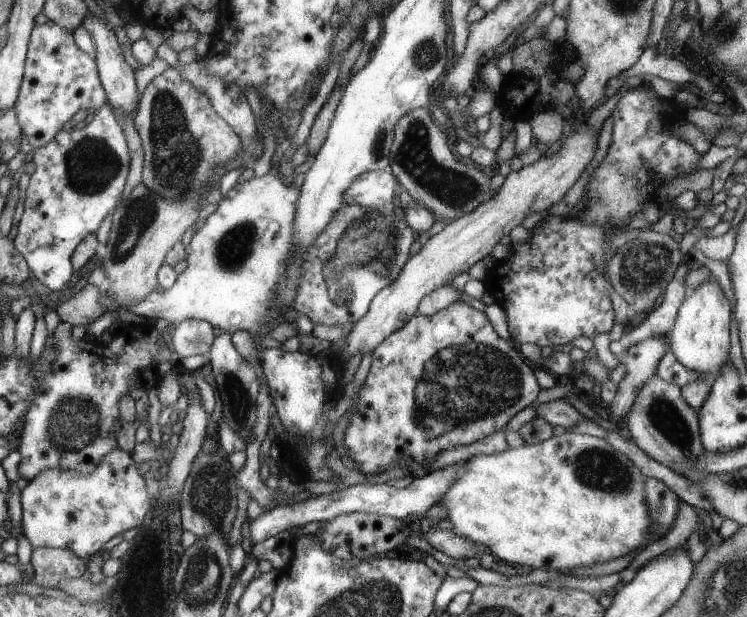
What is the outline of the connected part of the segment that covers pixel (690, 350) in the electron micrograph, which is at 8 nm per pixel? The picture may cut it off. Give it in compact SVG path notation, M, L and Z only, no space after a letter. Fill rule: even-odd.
M715 282L688 289L677 309L674 325L667 333L667 348L682 365L696 373L707 373L728 360L731 306Z

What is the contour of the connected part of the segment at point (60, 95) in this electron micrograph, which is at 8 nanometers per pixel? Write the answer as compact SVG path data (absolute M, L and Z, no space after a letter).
M53 21L34 25L28 38L22 79L14 102L18 125L33 149L49 143L60 126L77 112L88 117L102 106L106 92L103 92L102 83L97 78L95 63L75 46L70 30L57 26Z

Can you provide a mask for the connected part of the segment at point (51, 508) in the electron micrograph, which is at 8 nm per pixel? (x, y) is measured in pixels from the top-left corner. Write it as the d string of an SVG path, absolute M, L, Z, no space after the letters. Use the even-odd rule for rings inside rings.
M120 447L114 448L90 473L70 470L47 469L39 472L20 490L21 533L28 540L31 550L37 547L67 549L85 562L103 548L115 534L137 526L149 510L149 498L143 478L133 466L131 456Z

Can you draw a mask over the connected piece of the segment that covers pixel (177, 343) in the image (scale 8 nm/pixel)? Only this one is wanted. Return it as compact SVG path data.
M183 319L181 323L175 324L171 334L171 346L180 360L194 354L207 355L215 335L216 329L208 322Z

